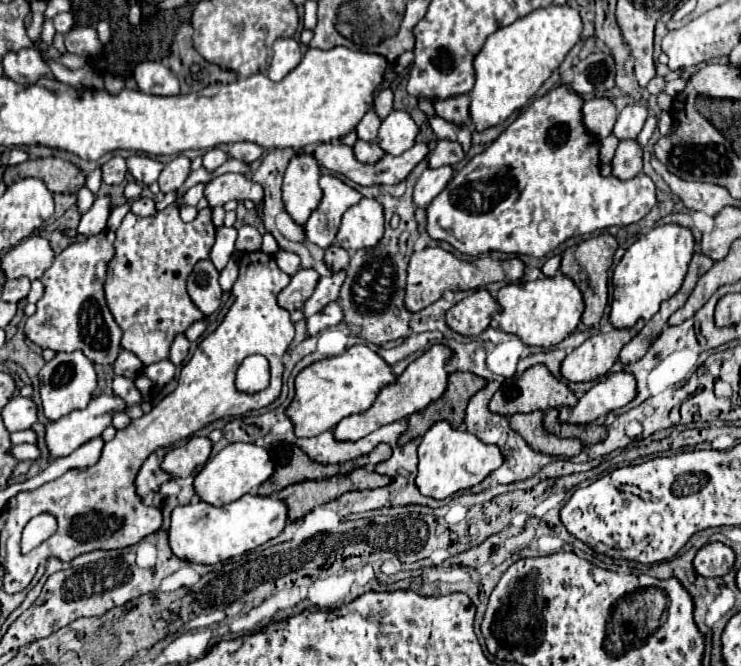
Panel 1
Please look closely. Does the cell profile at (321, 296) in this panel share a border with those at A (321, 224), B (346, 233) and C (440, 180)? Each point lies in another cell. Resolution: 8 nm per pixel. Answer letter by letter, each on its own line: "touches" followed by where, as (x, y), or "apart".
A: apart
B: apart
C: apart

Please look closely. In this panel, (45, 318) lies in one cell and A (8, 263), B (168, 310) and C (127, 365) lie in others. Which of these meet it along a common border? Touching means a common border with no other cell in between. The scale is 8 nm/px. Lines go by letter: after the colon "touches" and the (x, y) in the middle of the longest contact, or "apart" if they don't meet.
A: touches (48, 267)
B: touches (105, 296)
C: touches (117, 356)

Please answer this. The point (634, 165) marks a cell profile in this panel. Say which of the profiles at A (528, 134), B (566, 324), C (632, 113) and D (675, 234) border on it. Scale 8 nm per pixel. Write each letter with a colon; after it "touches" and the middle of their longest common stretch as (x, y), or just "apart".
A: touches (626, 179)
B: apart
C: touches (627, 138)
D: apart

